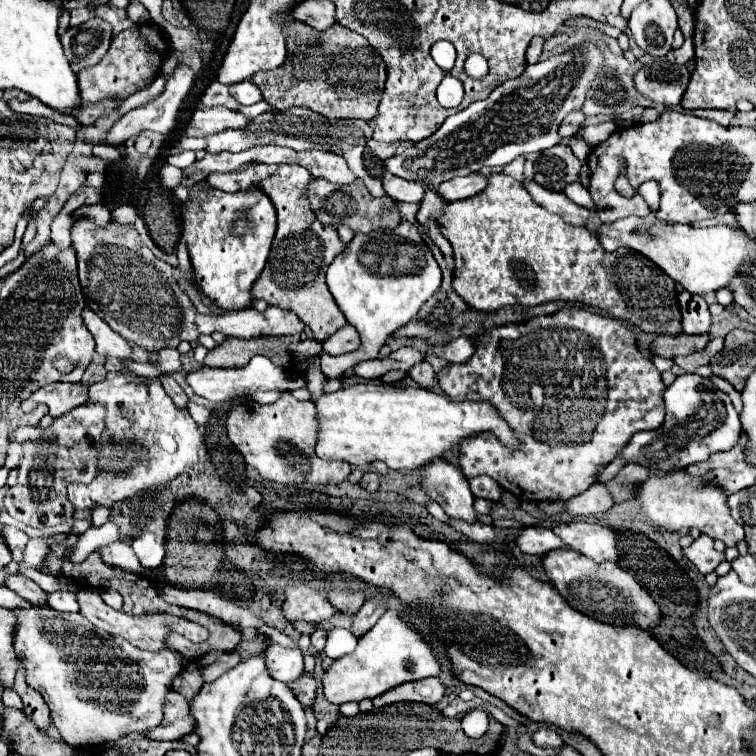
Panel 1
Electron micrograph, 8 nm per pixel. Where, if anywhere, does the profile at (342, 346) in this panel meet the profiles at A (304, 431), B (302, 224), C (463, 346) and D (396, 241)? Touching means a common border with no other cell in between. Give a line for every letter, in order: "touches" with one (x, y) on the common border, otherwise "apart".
A: apart
B: touches (334, 332)
C: apart
D: touches (350, 351)

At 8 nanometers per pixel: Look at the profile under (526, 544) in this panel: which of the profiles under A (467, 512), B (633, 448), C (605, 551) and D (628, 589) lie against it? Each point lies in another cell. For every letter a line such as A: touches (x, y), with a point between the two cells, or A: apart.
A: apart
B: apart
C: touches (557, 535)
D: touches (552, 550)

